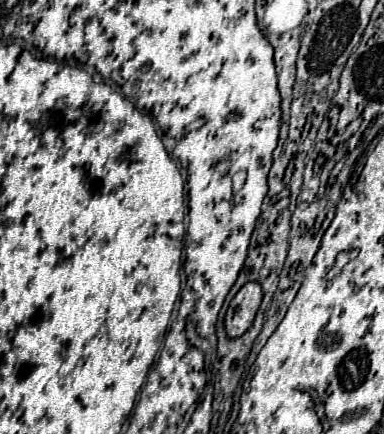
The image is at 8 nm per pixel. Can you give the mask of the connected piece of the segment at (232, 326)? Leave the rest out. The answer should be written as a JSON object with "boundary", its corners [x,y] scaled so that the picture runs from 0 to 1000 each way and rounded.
{"boundary":[[[641,652],[615,684],[604,689],[589,717],[589,767],[594,776],[635,772],[667,730],[667,717],[682,698],[682,661],[677,652]]]}

